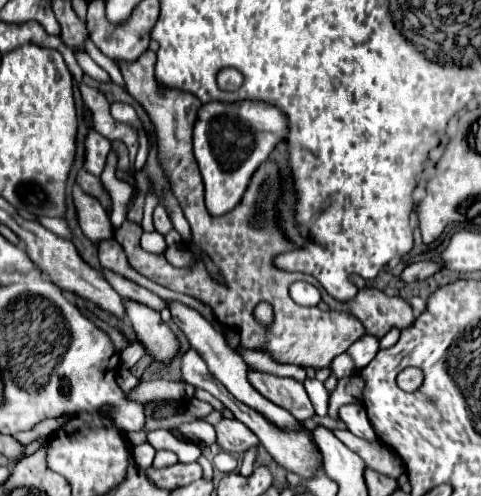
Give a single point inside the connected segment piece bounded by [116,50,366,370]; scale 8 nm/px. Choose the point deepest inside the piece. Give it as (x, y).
(243, 242)

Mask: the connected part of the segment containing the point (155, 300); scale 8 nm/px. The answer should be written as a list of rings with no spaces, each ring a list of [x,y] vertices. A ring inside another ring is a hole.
[[[104,270],[102,274],[106,276],[106,280],[116,288],[116,292],[124,300],[132,300],[132,302],[144,304],[144,306],[148,306],[152,310],[158,310],[158,312],[164,310],[164,308],[168,308],[168,300],[152,294],[150,290],[146,290],[146,288],[142,288],[142,286],[130,282],[130,280],[126,280],[126,278],[118,278],[118,274],[110,274],[110,270]]]

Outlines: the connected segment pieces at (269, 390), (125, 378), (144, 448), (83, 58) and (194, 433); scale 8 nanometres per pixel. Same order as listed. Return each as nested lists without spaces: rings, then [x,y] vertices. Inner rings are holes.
[[[250,372],[250,382],[256,386],[256,390],[260,390],[264,398],[288,410],[290,414],[294,414],[294,418],[308,420],[314,416],[310,398],[300,382],[292,378],[278,378],[272,374],[262,374],[262,372]]]
[[[120,368],[120,370],[118,370],[116,382],[118,382],[118,386],[122,388],[124,394],[130,394],[130,392],[138,386],[138,378],[134,378],[134,376],[130,374],[130,370],[126,370],[126,368]]]
[[[146,442],[146,444],[140,444],[140,446],[134,448],[134,460],[136,460],[136,464],[142,466],[142,468],[146,468],[146,466],[152,464],[154,454],[156,454],[156,450],[154,450],[148,442]]]
[[[76,50],[76,60],[78,60],[80,68],[82,68],[88,76],[92,76],[94,80],[98,80],[98,82],[108,82],[108,80],[110,80],[110,76],[86,54],[86,50]]]
[[[201,420],[172,428],[172,433],[176,438],[180,435],[184,442],[196,442],[196,444],[204,444],[204,446],[212,446],[216,442],[214,427]]]

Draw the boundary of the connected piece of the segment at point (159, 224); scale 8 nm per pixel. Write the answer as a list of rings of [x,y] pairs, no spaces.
[[[158,204],[156,210],[154,210],[154,226],[156,226],[156,230],[158,230],[160,234],[168,234],[168,232],[172,230],[172,222],[170,222],[168,212],[164,210],[162,204]]]

